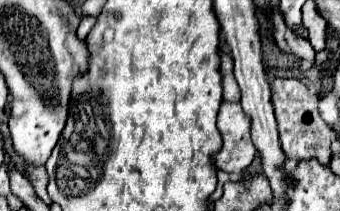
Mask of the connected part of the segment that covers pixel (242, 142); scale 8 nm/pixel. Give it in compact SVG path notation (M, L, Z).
M223 101L217 127L223 137L223 147L213 155L215 167L227 173L241 173L257 153L251 141L251 119L245 115L241 103Z

